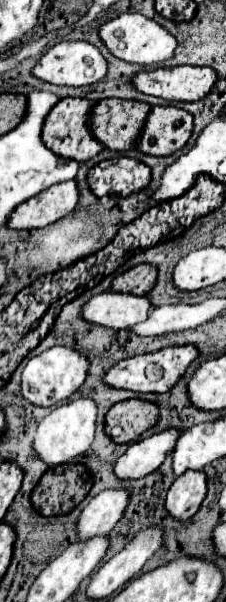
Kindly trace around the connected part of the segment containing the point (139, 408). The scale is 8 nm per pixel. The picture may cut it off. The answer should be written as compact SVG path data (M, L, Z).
M145 400L117 402L105 414L105 434L115 444L127 444L137 440L149 428L153 428L157 420L159 420L159 410L153 402Z

